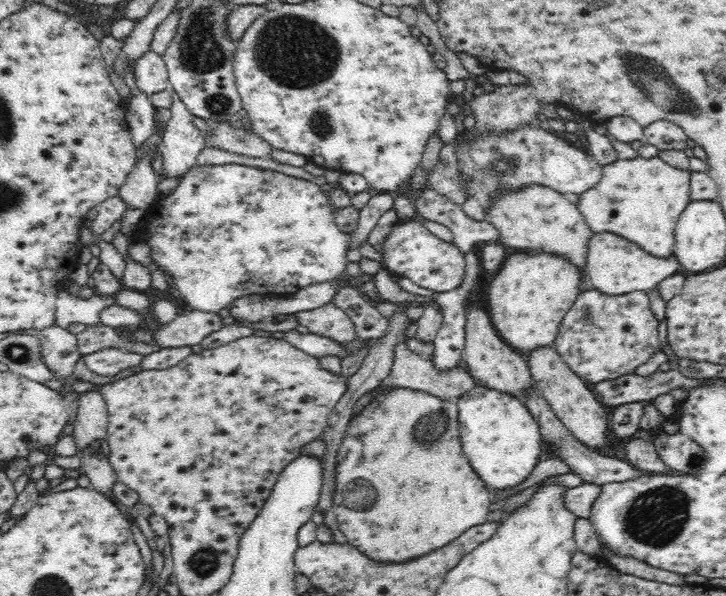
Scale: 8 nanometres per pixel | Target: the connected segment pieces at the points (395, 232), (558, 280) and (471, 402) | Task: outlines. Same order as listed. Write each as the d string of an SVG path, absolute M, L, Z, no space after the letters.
M405 220L398 223L382 244L384 266L388 270L435 293L451 291L460 286L466 268L463 253L451 240L434 236L418 221Z
M516 253L505 263L506 266L487 282L486 288L489 320L494 330L509 347L520 353L540 346L552 347L565 312L582 292L579 282L585 279L584 271L548 253Z
M476 385L466 392L457 402L458 439L464 456L467 456L473 471L478 478L486 484L491 492L512 488L526 480L540 459L538 456L544 453L544 443L540 437L540 427L532 418L526 405L521 400L505 395L492 389Z

